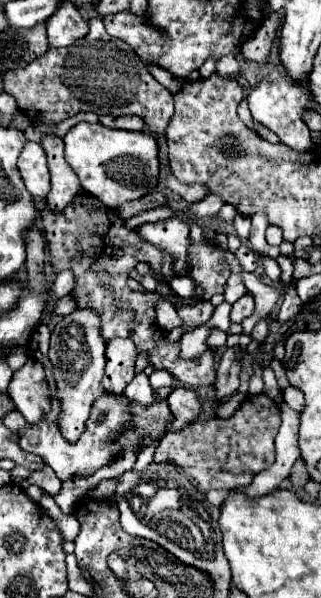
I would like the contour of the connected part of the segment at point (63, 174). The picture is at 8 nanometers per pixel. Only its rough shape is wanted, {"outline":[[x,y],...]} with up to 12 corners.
{"outline":[[43,136],[49,154],[47,206],[59,214],[83,190],[63,158],[63,140]]}

